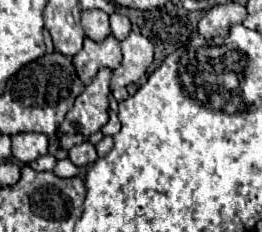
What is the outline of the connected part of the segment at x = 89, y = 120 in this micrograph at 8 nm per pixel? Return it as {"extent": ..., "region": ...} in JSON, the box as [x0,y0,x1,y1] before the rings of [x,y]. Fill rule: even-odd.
{"extent":[61,68,111,134],"region":[[[101,68],[95,80],[85,86],[85,90],[77,96],[75,106],[65,116],[61,124],[63,134],[93,134],[101,130],[109,120],[109,88],[111,70]]]}

